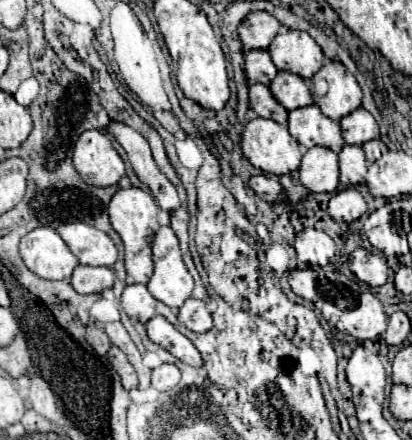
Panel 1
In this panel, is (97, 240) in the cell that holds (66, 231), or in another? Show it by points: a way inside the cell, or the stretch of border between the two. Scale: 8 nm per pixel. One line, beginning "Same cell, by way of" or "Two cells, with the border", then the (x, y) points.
Same cell, by way of (82, 234)

